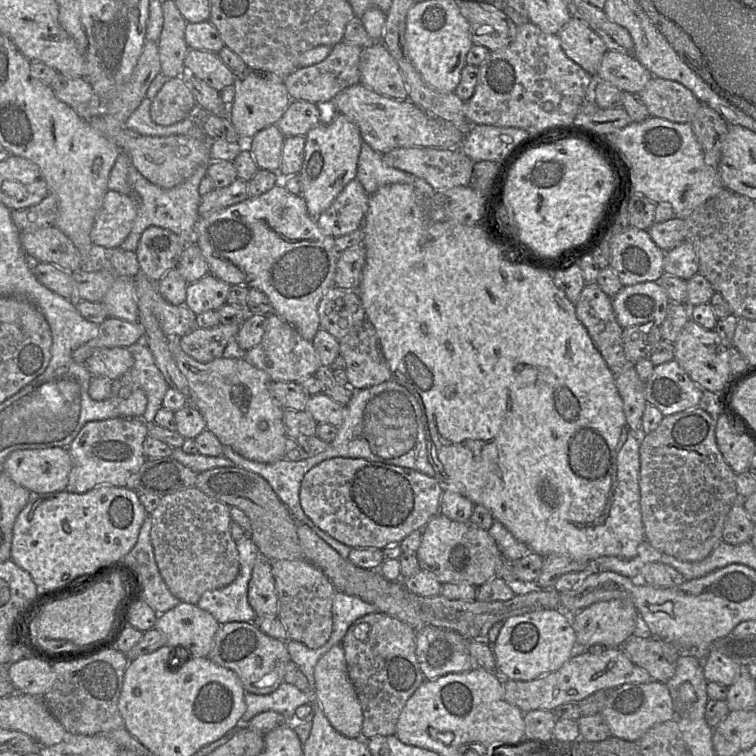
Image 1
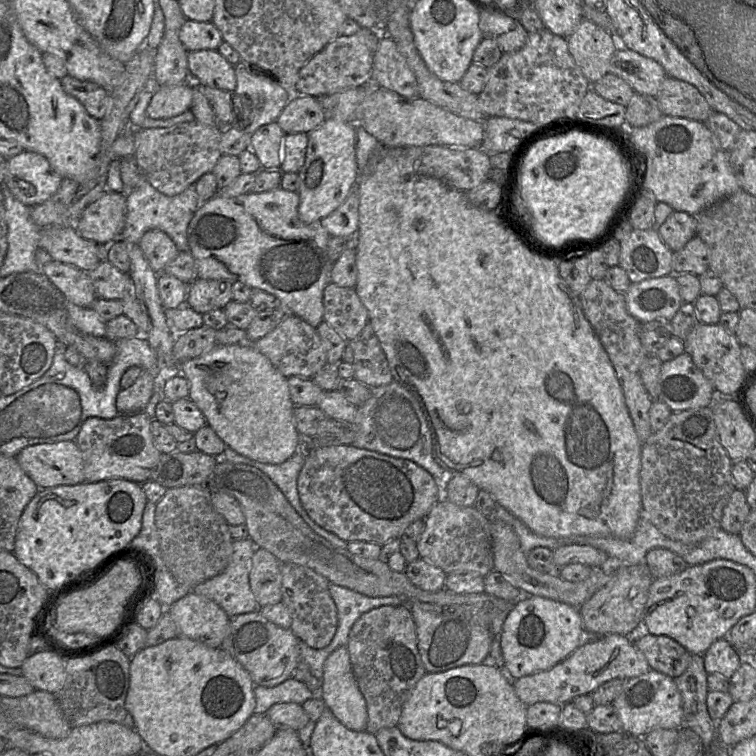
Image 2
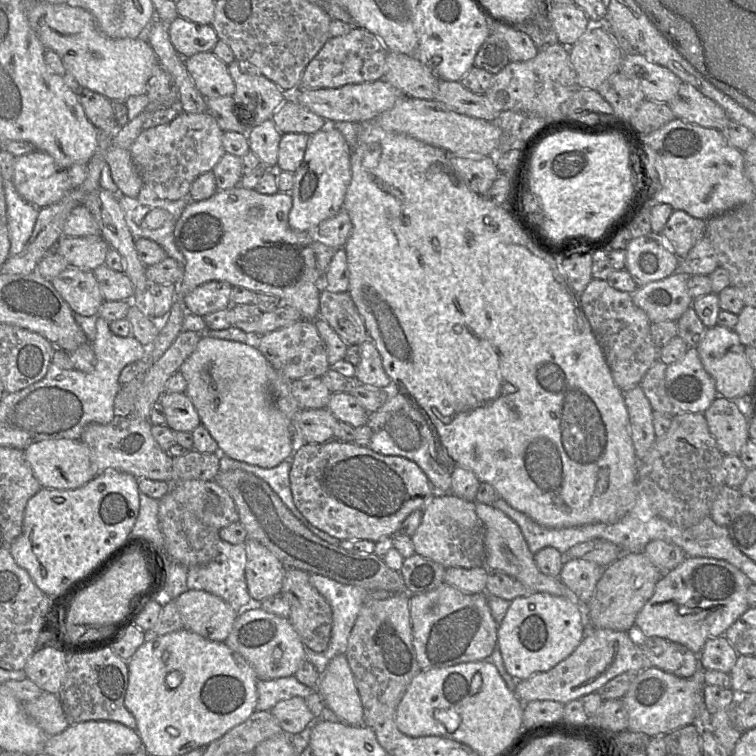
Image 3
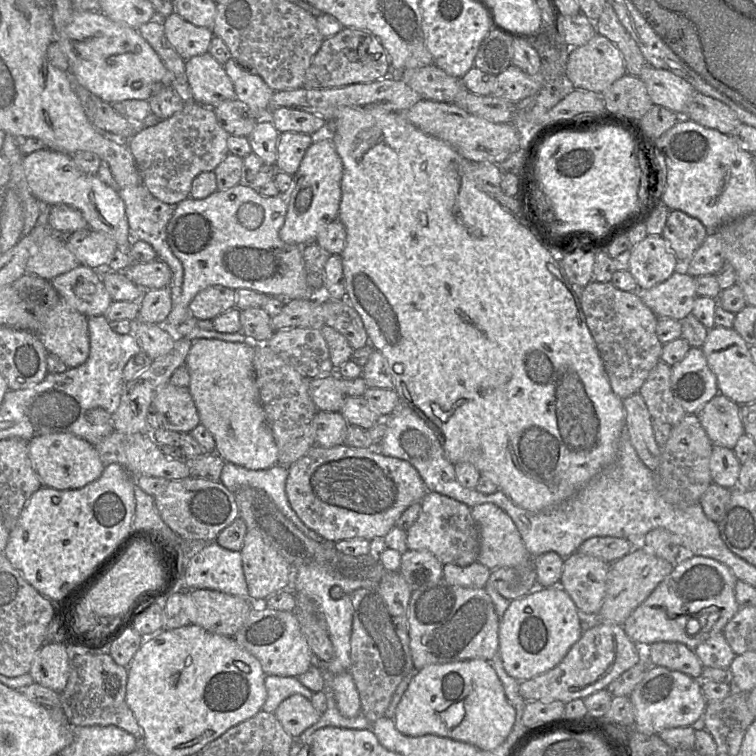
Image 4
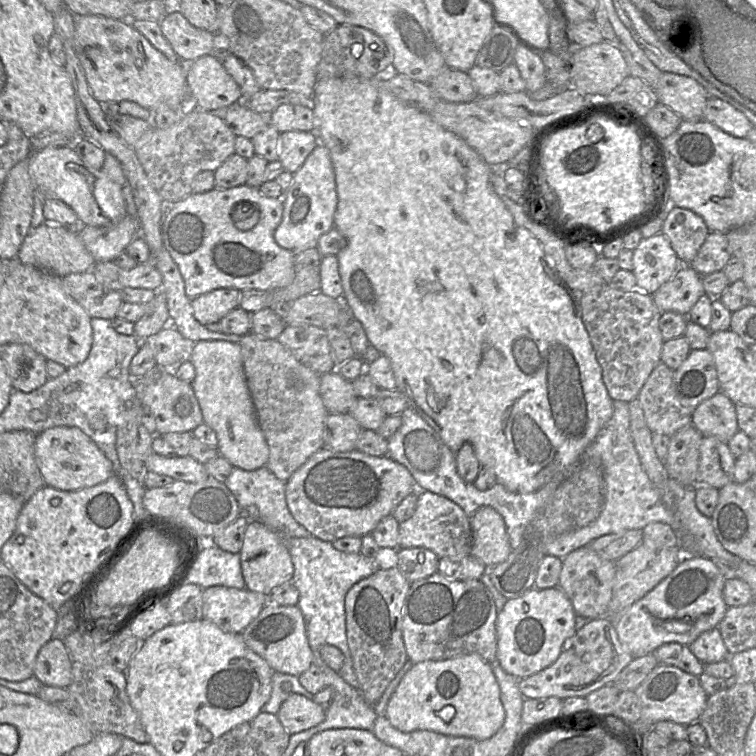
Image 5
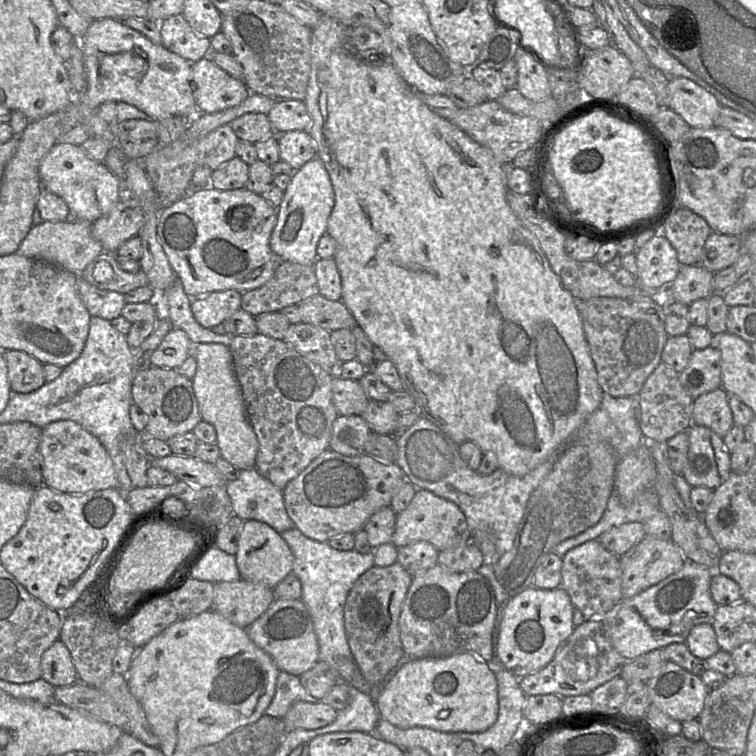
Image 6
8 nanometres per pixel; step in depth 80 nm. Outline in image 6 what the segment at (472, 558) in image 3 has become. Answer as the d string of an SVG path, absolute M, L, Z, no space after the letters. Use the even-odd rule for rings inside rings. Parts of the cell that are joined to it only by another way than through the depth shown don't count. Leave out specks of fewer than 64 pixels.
M417 489L408 507L396 514L391 543L399 548L418 541L429 542L438 551L444 551L472 542L472 533L464 513L456 504L429 490Z

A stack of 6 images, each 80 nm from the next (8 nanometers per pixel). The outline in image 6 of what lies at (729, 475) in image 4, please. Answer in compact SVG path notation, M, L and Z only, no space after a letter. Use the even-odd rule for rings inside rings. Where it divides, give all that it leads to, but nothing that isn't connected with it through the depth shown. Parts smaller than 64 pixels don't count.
M692 424L687 432L689 447L681 475L692 487L705 486L714 490L732 472L730 452L722 437L708 427Z

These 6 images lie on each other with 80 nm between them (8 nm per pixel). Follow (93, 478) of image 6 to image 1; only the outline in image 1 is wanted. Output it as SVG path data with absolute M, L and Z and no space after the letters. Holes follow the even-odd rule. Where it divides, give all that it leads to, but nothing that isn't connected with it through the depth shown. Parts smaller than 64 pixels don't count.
M65 447L15 450L3 464L12 481L32 493L66 490L72 461Z

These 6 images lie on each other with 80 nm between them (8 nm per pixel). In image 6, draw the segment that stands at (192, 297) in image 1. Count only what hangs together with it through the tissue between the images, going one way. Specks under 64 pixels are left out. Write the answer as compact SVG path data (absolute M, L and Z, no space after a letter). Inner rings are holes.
M237 290L215 291L192 298L191 309L196 321L204 328L223 323L241 308L242 293Z

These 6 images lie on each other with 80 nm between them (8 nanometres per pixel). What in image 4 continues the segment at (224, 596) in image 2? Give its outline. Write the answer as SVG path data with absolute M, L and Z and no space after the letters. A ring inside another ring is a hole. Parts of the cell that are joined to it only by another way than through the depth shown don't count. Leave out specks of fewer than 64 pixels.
M215 541L192 556L185 571L184 583L186 590L210 589L241 598L248 598L242 558L239 551L230 551L219 546Z

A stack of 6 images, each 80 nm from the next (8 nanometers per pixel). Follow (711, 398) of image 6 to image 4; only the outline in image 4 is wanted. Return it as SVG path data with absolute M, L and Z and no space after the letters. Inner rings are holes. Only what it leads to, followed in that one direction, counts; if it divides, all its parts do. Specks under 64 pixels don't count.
M718 393L698 412L701 425L714 445L733 450L745 433L740 416L740 405Z

